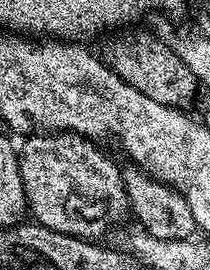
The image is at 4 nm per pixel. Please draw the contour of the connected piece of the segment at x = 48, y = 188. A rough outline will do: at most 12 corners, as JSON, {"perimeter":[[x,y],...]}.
{"perimeter":[[44,131],[18,149],[28,197],[85,219],[129,212],[123,172],[96,141]]}

